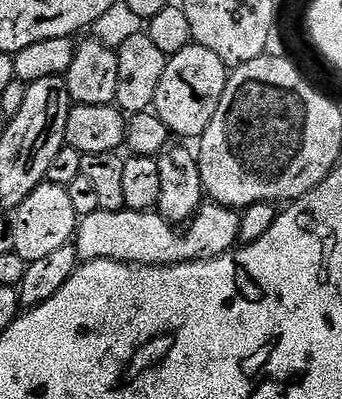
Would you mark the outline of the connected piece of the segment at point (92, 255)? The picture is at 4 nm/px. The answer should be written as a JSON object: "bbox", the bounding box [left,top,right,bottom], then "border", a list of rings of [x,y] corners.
{"bbox":[73,202,241,266],"border":[[[218,202],[203,204],[195,217],[180,228],[174,222],[168,222],[155,210],[128,210],[117,212],[98,210],[79,219],[73,239],[75,251],[83,262],[96,262],[108,258],[114,262],[129,262],[137,266],[173,266],[177,262],[193,262],[204,258],[219,258],[230,250],[236,249],[241,232],[240,211],[230,206],[220,206]]]}

